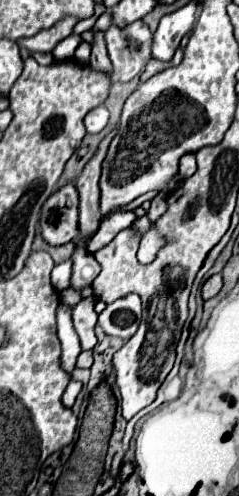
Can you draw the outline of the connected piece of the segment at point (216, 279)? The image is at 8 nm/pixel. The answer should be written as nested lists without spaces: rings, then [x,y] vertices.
[[[221,274],[211,276],[211,278],[205,282],[205,286],[203,286],[203,300],[213,298],[213,296],[221,290],[221,286],[223,286],[223,276],[221,276]]]

